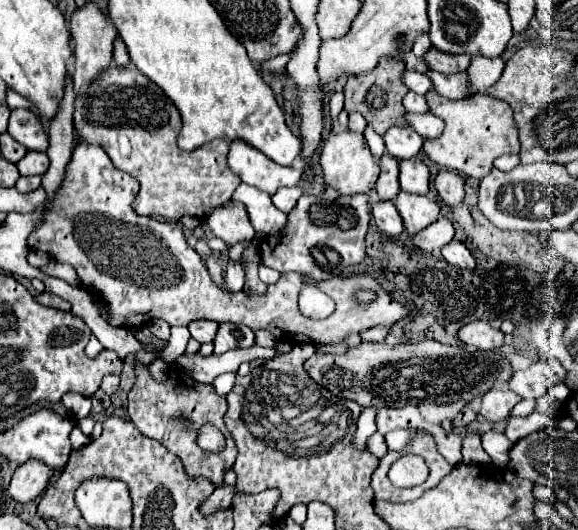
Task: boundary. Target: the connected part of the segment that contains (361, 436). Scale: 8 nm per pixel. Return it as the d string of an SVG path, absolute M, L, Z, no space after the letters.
M366 409L366 411L360 413L360 417L358 417L358 427L356 427L354 441L352 441L352 447L356 447L356 449L366 449L366 443L368 443L370 435L376 431L374 415L376 415L374 409Z

